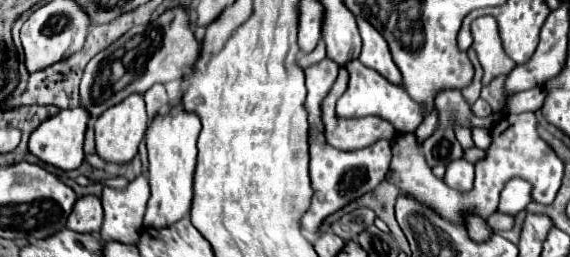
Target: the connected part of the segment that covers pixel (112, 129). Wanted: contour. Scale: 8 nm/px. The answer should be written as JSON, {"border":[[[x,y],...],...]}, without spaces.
{"border":[[[130,95],[122,103],[110,107],[110,111],[106,111],[106,115],[100,115],[96,121],[96,155],[106,163],[130,163],[138,153],[138,145],[146,133],[146,123],[148,115],[142,95]]]}

